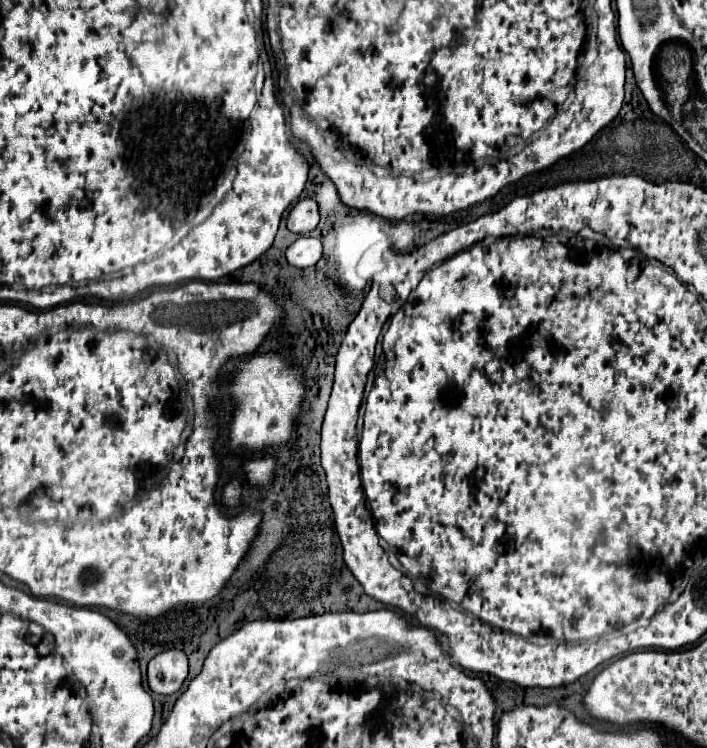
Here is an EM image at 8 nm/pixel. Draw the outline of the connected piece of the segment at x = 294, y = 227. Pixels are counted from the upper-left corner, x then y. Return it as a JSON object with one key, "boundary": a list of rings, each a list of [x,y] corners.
{"boundary":[[[313,199],[297,201],[287,217],[287,229],[297,235],[311,233],[317,227],[317,223],[319,223],[319,211]]]}

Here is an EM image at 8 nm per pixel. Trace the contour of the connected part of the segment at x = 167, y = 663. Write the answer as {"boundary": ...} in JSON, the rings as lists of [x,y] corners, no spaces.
{"boundary":[[[169,649],[155,655],[147,667],[147,683],[153,693],[177,693],[187,679],[187,655],[181,649]]]}

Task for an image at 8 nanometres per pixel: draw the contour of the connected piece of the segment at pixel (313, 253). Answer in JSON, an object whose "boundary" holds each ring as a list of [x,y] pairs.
{"boundary":[[[299,237],[295,243],[289,245],[285,255],[289,265],[293,267],[313,267],[321,259],[321,241],[315,237]]]}

